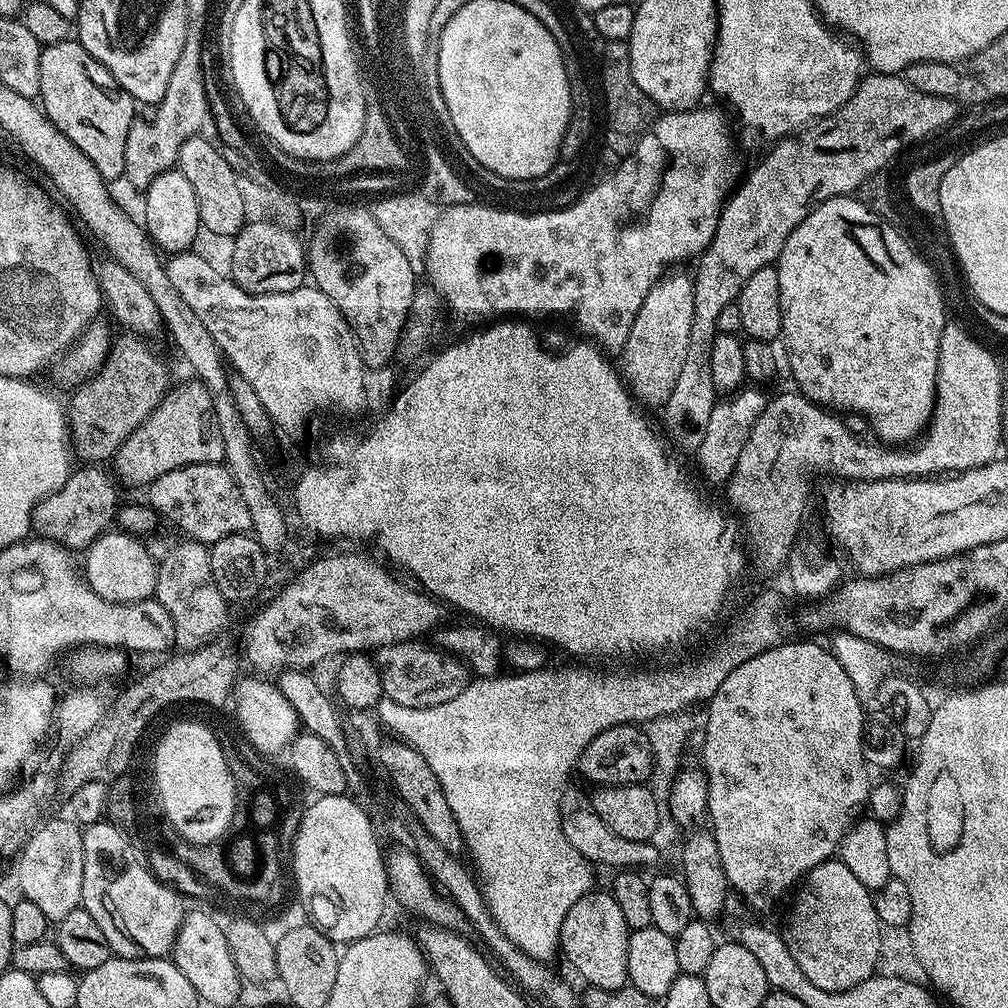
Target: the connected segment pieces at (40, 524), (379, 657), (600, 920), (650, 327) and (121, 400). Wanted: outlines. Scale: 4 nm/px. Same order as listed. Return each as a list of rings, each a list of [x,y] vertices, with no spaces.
[[[80,467],[73,470],[68,475],[68,481],[54,494],[47,496],[32,512],[32,527],[37,537],[56,540],[65,548],[73,550],[87,549],[89,544],[109,531],[122,507],[120,492],[112,481],[113,473],[104,469],[107,467]]]
[[[404,640],[401,644],[391,644],[390,646],[382,646],[375,649],[374,659],[378,666],[378,674],[382,678],[382,690],[385,697],[394,702],[398,702],[402,706],[414,706],[415,708],[429,708],[430,706],[442,706],[442,702],[450,702],[450,698],[458,698],[458,694],[462,694],[462,690],[466,690],[466,686],[470,683],[470,673],[468,671],[468,665],[463,664],[459,658],[452,656],[449,652],[442,652],[439,648],[433,646],[431,643],[420,644],[424,642],[417,642],[416,640]]]
[[[593,890],[570,906],[570,914],[566,914],[566,922],[562,922],[560,931],[560,952],[585,980],[585,985],[601,988],[605,994],[616,992],[628,984],[626,950],[629,931],[626,918],[622,918],[622,910],[618,902],[614,902],[611,891]]]
[[[676,270],[661,276],[650,290],[650,294],[646,294],[646,302],[642,302],[642,310],[638,310],[638,318],[634,318],[634,326],[630,326],[630,338],[626,338],[626,346],[622,349],[622,375],[633,397],[649,409],[659,409],[667,404],[670,390],[674,390],[674,382],[678,382],[678,373],[682,371],[686,350],[690,346],[690,326],[694,326],[693,277],[680,271],[684,270]]]
[[[120,334],[108,351],[106,362],[89,380],[75,389],[68,408],[70,440],[74,452],[84,462],[108,462],[116,451],[150,418],[169,391],[168,368],[164,360],[142,336]]]

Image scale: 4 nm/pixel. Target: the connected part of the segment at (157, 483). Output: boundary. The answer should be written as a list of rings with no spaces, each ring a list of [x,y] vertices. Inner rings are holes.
[[[223,463],[191,464],[170,470],[170,474],[162,474],[147,485],[146,492],[147,503],[157,514],[177,524],[185,537],[199,540],[202,544],[210,546],[218,542],[218,538],[248,532],[252,527],[250,510],[246,510],[246,502],[242,502],[238,482],[234,482],[230,470]]]

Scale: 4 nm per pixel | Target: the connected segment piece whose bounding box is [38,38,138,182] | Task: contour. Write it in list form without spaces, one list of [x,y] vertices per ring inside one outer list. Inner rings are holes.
[[[73,38],[41,47],[38,100],[50,122],[54,122],[54,126],[62,130],[62,134],[66,134],[66,138],[70,138],[70,142],[74,142],[74,146],[78,146],[78,150],[82,150],[82,154],[90,158],[90,162],[94,162],[98,174],[102,174],[104,180],[115,182],[123,177],[126,166],[126,138],[130,134],[130,126],[137,119],[138,104],[130,94],[126,94],[126,90],[118,86],[114,74],[110,74],[110,70],[106,70],[102,62],[98,62],[83,48],[79,39]]]

